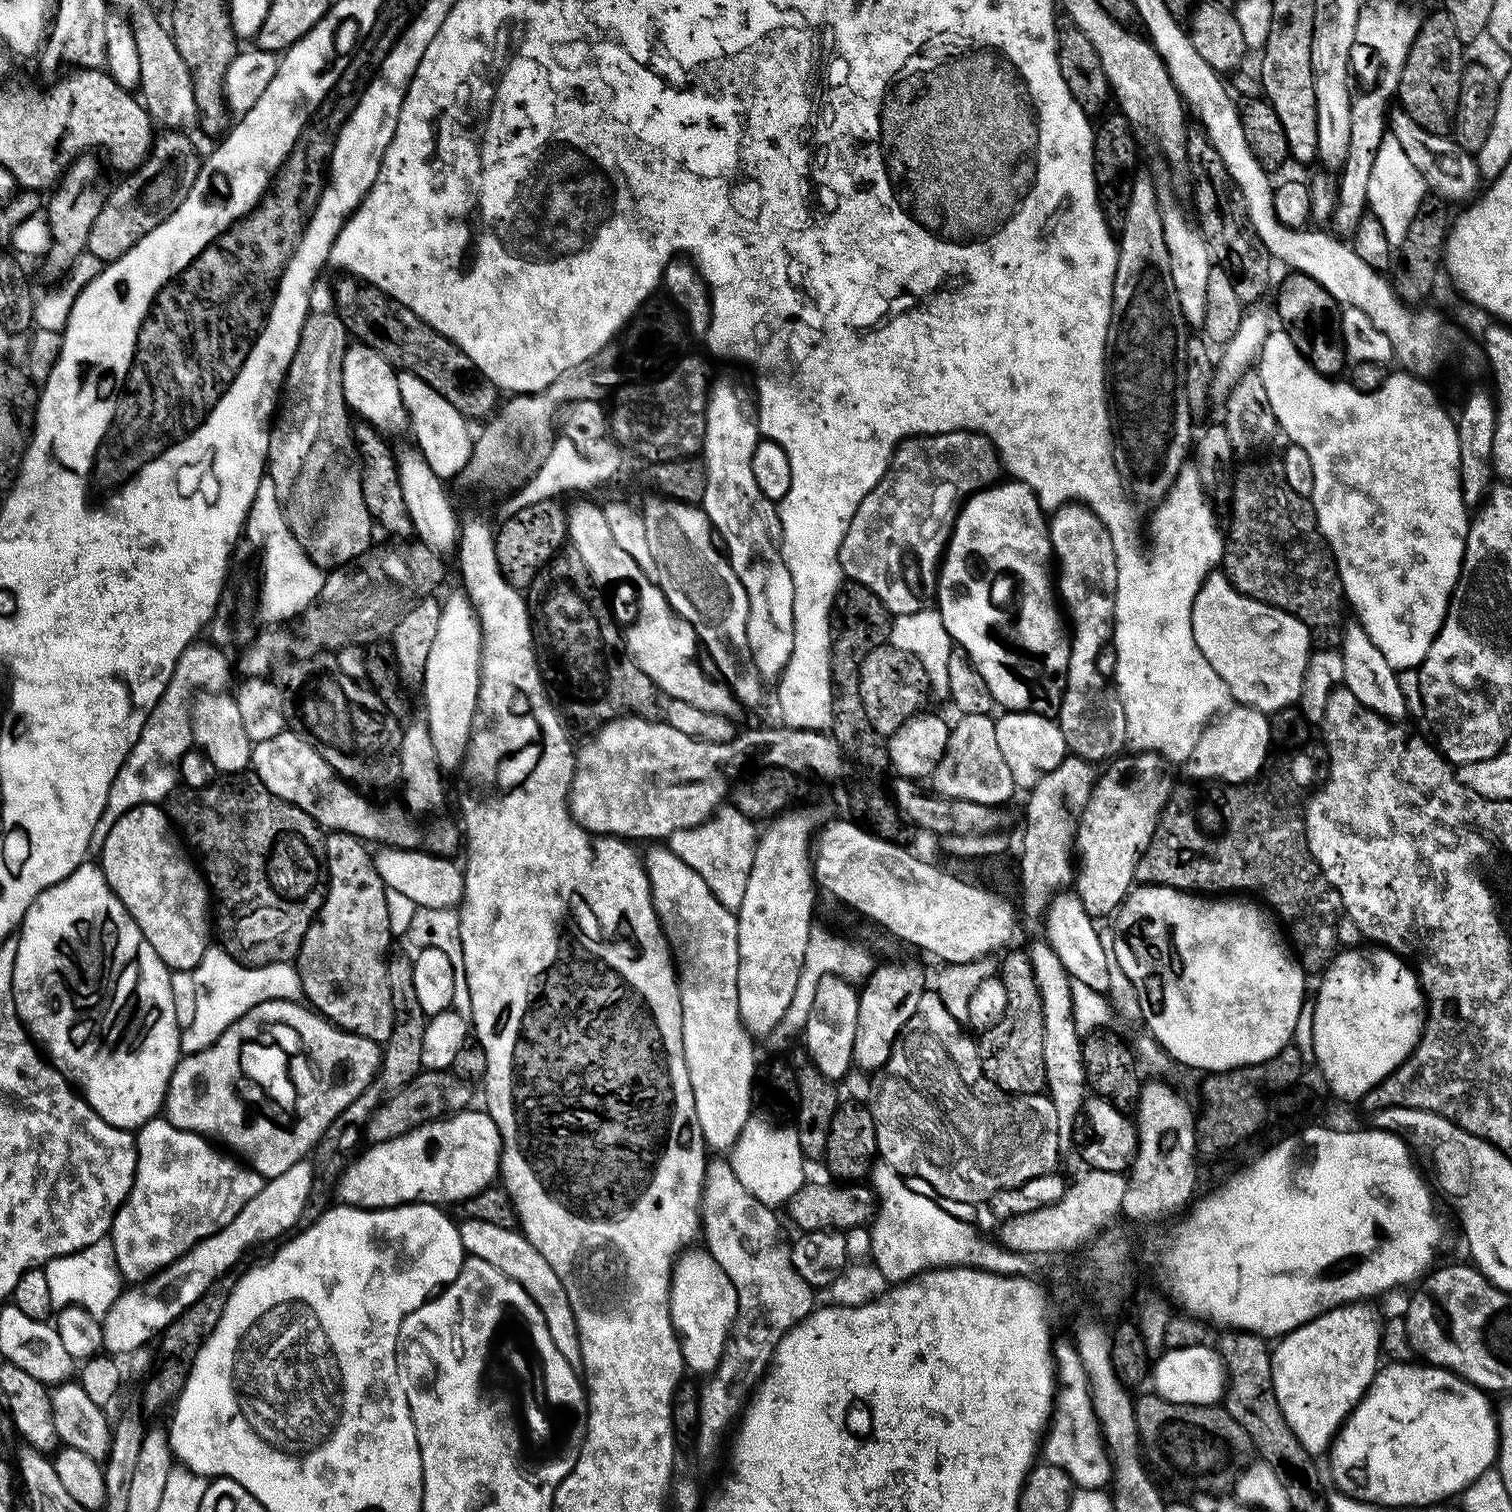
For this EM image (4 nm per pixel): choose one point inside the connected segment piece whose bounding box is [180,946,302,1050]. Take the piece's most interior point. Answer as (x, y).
(224, 989)

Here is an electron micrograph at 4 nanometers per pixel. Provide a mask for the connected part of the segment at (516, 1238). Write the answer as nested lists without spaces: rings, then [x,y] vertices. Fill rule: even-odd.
[[[467,1218],[461,1219],[458,1227],[465,1253],[468,1256],[482,1258],[482,1262],[490,1262],[490,1266],[498,1266],[502,1274],[514,1278],[514,1282],[518,1282],[518,1286],[522,1286],[522,1290],[526,1290],[526,1294],[530,1294],[538,1309],[542,1310],[550,1337],[560,1347],[562,1354],[571,1364],[579,1365],[582,1360],[582,1341],[578,1334],[574,1310],[570,1306],[570,1298],[566,1298],[566,1286],[562,1286],[562,1278],[554,1274],[550,1262],[546,1262],[546,1258],[542,1258],[542,1254],[534,1250],[534,1246],[524,1233],[516,1228],[503,1228],[490,1222],[478,1222]]]

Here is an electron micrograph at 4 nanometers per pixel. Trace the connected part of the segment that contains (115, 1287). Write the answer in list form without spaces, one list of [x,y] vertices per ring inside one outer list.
[[[106,1242],[92,1244],[69,1256],[55,1256],[43,1265],[46,1282],[50,1285],[50,1298],[57,1309],[68,1305],[85,1308],[94,1317],[103,1317],[122,1291],[122,1277],[115,1259],[111,1256],[111,1245]]]

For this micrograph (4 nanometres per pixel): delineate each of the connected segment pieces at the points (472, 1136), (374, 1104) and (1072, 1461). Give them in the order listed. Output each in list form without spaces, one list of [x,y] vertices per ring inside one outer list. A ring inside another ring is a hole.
[[[487,1111],[453,1112],[443,1120],[432,1120],[426,1124],[428,1136],[428,1184],[422,1188],[424,1204],[437,1206],[459,1205],[466,1198],[478,1194],[483,1188],[493,1187],[500,1171],[502,1138],[498,1126]]]
[[[406,958],[401,964],[389,963],[388,981],[390,982],[390,994],[396,1011],[394,1030],[390,1034],[390,1038],[383,1041],[380,1067],[372,1081],[360,1091],[358,1098],[354,1098],[354,1102],[350,1102],[350,1106],[346,1106],[346,1110],[342,1110],[340,1117],[324,1131],[324,1136],[318,1145],[318,1152],[321,1152],[324,1156],[351,1157],[361,1147],[362,1129],[367,1125],[373,1112],[384,1103],[387,1097],[391,1096],[393,1092],[397,1092],[399,1088],[404,1087],[405,1084],[409,1084],[422,1071],[426,1013],[424,1007],[418,1002],[418,994],[414,990],[412,960]]]
[[[1057,1343],[1054,1355],[1058,1391],[1052,1410],[1052,1419],[1042,1440],[1043,1459],[1061,1468],[1071,1478],[1077,1489],[1103,1489],[1112,1479],[1112,1462],[1100,1435],[1100,1419],[1096,1416],[1092,1405],[1092,1391],[1088,1388],[1082,1358],[1071,1343]]]

